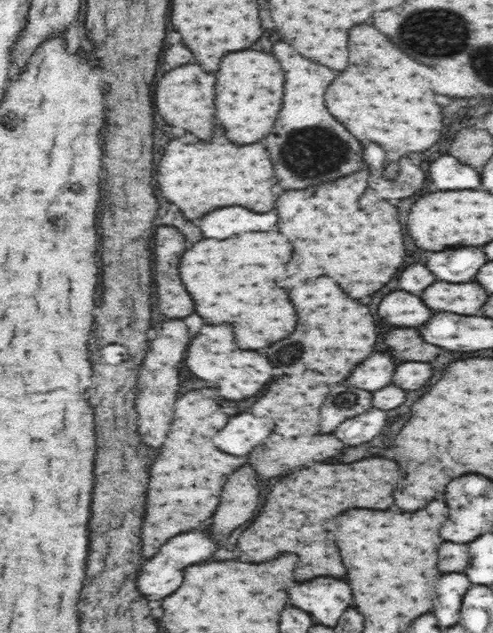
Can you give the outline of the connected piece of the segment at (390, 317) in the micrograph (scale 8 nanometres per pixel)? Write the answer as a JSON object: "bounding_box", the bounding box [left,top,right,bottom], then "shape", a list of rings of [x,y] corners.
{"bounding_box":[377,292,431,328],"shape":[[[391,292],[377,308],[377,316],[391,326],[413,328],[421,326],[431,318],[431,310],[421,302],[421,298],[407,292]]]}

